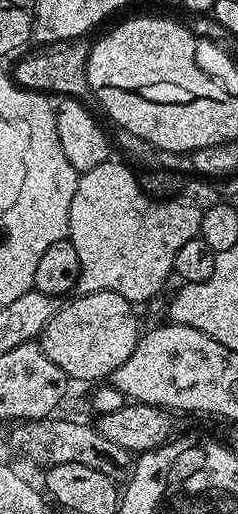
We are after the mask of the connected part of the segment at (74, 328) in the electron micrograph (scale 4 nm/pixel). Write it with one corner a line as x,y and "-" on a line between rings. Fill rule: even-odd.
91,291
88,295
76,294
68,298
57,313
57,317
53,317
53,321
49,321
49,325
45,325
43,330
41,346
45,357
49,357
53,365
61,368
67,374
68,380
80,379
83,383
91,383
90,385
110,380
115,370
120,365
125,365
125,360
129,357
129,353
133,353
139,340
141,326
139,327
135,311
136,308
125,297
121,297
121,293
112,291

